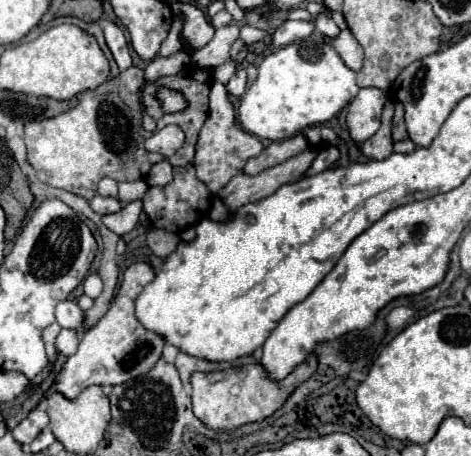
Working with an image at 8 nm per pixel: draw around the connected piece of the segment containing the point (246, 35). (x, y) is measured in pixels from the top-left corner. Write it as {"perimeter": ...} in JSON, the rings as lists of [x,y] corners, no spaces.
{"perimeter":[[[241,25],[241,35],[239,35],[239,37],[241,37],[247,45],[251,45],[251,43],[255,43],[255,41],[261,41],[265,35],[267,35],[267,33],[261,31],[261,29],[255,29],[255,27],[249,27],[249,25]]]}

